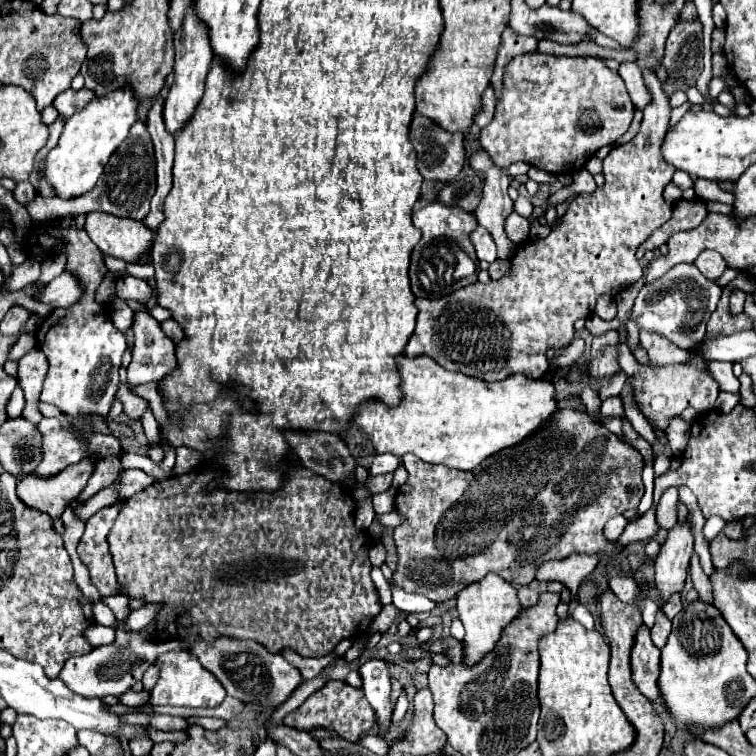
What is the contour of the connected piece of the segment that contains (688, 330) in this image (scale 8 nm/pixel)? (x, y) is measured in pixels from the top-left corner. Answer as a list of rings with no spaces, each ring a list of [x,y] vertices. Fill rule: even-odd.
[[[679,263],[661,279],[639,291],[629,321],[633,321],[639,331],[657,331],[677,347],[693,349],[705,337],[705,325],[717,309],[721,291],[723,289],[715,281],[701,275],[695,263]]]

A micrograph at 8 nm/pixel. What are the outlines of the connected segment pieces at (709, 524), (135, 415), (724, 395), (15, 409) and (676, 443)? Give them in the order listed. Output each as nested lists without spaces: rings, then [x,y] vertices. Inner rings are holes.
[[[713,516],[707,519],[703,527],[703,535],[705,535],[705,539],[707,539],[707,541],[715,539],[715,537],[722,531],[725,525],[726,521],[724,521],[719,516]]]
[[[123,387],[119,389],[117,399],[123,403],[123,413],[125,413],[129,419],[135,419],[135,421],[139,421],[139,419],[143,417],[143,413],[149,409],[149,401],[147,401],[147,399],[137,397],[137,395],[133,395],[131,391],[127,391],[127,389],[123,389]]]
[[[720,391],[716,400],[716,408],[723,413],[728,413],[737,403],[739,403],[739,397],[736,394]]]
[[[15,387],[13,395],[11,395],[11,401],[9,401],[9,407],[7,407],[7,415],[21,415],[23,407],[25,407],[23,389],[21,387]]]
[[[679,415],[671,417],[669,425],[665,429],[665,437],[667,437],[667,443],[669,443],[671,451],[673,451],[673,455],[681,455],[685,445],[687,445],[687,439],[689,439],[689,435],[687,435],[687,421],[681,419]]]

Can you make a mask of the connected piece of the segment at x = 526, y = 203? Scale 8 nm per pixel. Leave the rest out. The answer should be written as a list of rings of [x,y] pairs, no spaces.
[[[519,196],[514,202],[514,210],[521,216],[529,218],[533,212],[533,205],[528,198]]]

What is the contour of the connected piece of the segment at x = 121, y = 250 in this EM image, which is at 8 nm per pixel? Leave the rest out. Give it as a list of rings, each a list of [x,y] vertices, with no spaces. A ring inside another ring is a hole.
[[[87,213],[85,231],[91,241],[105,253],[127,263],[139,263],[151,253],[155,231],[143,221],[115,217],[109,213]]]

